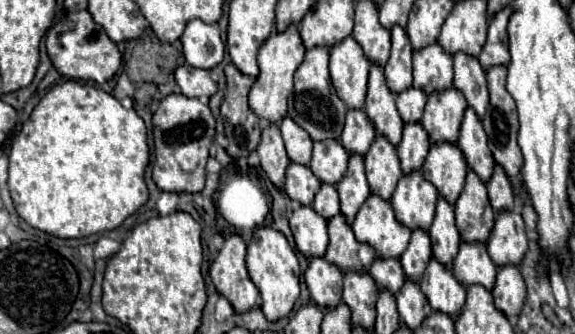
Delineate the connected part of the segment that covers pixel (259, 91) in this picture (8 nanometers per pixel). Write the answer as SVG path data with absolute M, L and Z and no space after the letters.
M290 24L284 32L278 32L278 30L272 32L270 38L260 44L260 48L258 48L260 74L256 76L256 82L250 88L250 96L248 96L252 110L260 118L278 124L286 116L286 98L294 86L292 78L294 78L294 72L298 70L298 66L302 64L304 54L306 54L306 48L304 48L304 42L300 38L296 24Z

